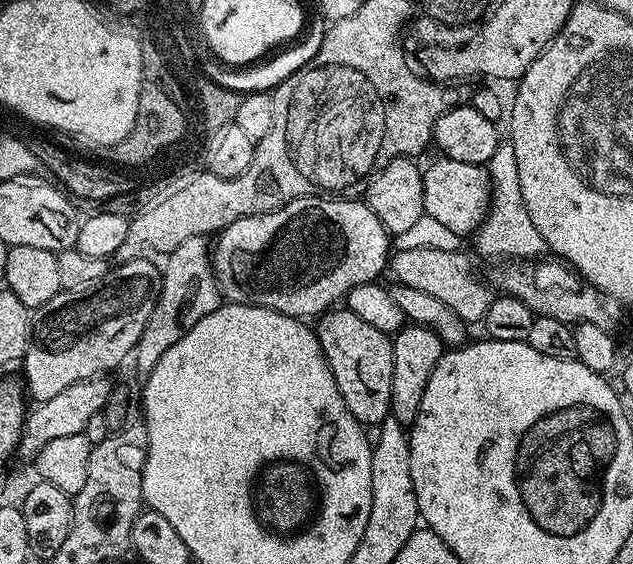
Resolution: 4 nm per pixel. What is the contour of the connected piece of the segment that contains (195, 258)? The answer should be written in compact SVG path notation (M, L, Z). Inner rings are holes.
M197 236L188 238L188 242L180 242L174 251L169 253L167 264L164 264L164 277L162 279L162 293L158 296L158 306L149 319L146 338L152 338L152 352L140 350L142 362L146 362L149 370L154 368L156 362L161 358L163 352L167 352L200 318L212 314L223 303L224 296L220 291L218 277L215 275L214 265L211 257L206 254L207 237ZM156 342L156 344L154 344Z

